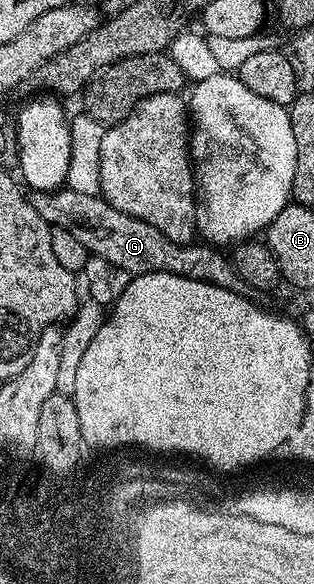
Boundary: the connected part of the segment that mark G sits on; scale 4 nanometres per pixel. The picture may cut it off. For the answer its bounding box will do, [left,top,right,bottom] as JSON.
[29,186,243,291]

